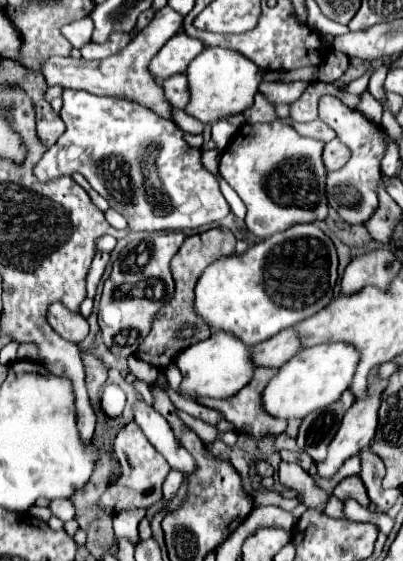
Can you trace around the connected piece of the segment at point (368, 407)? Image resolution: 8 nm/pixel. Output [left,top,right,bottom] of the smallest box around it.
[316,392,380,480]

